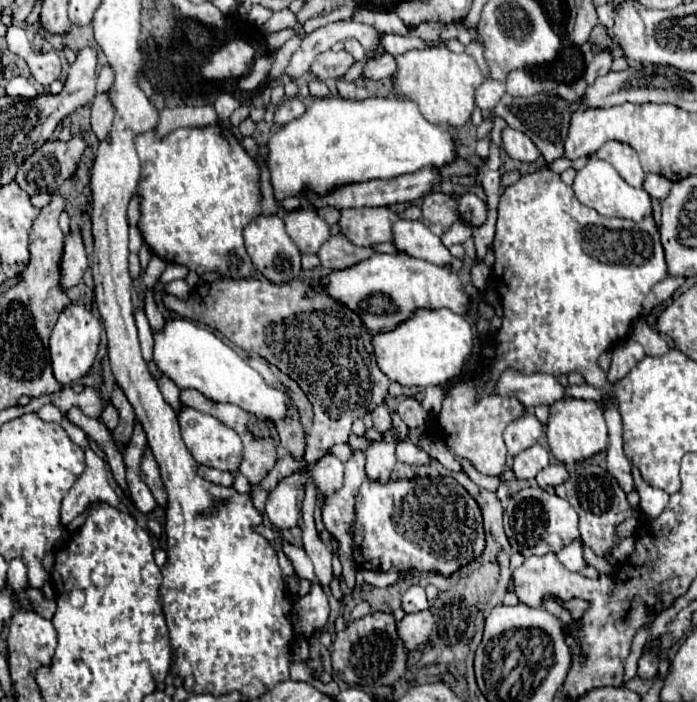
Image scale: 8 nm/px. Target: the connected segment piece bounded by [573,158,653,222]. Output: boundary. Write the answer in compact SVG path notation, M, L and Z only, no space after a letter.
M589 158L585 168L577 170L577 178L573 182L573 188L575 188L577 198L583 204L595 208L603 216L617 216L617 218L629 218L629 220L639 222L653 212L653 198L643 188L629 186L611 164L597 160L597 158Z

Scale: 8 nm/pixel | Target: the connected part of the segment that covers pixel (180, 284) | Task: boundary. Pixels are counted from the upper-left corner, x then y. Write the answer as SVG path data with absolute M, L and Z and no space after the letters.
M173 280L165 286L165 292L171 294L171 296L177 296L181 300L187 300L189 294L191 294L191 288L185 280Z

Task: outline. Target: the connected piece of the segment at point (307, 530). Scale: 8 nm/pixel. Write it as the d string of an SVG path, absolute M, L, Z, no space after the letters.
M311 484L307 486L307 500L303 504L303 548L309 554L311 562L315 564L315 574L321 586L329 586L333 580L333 572L331 572L331 552L329 548L319 540L317 530L315 530L315 522L313 522L313 510L315 510L315 488L311 488Z

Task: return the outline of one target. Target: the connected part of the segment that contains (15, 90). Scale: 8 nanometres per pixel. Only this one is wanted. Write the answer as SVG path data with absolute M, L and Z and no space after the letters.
M13 78L9 84L7 84L7 94L9 96L19 96L19 98L35 98L39 96L37 88L27 80L27 78Z

